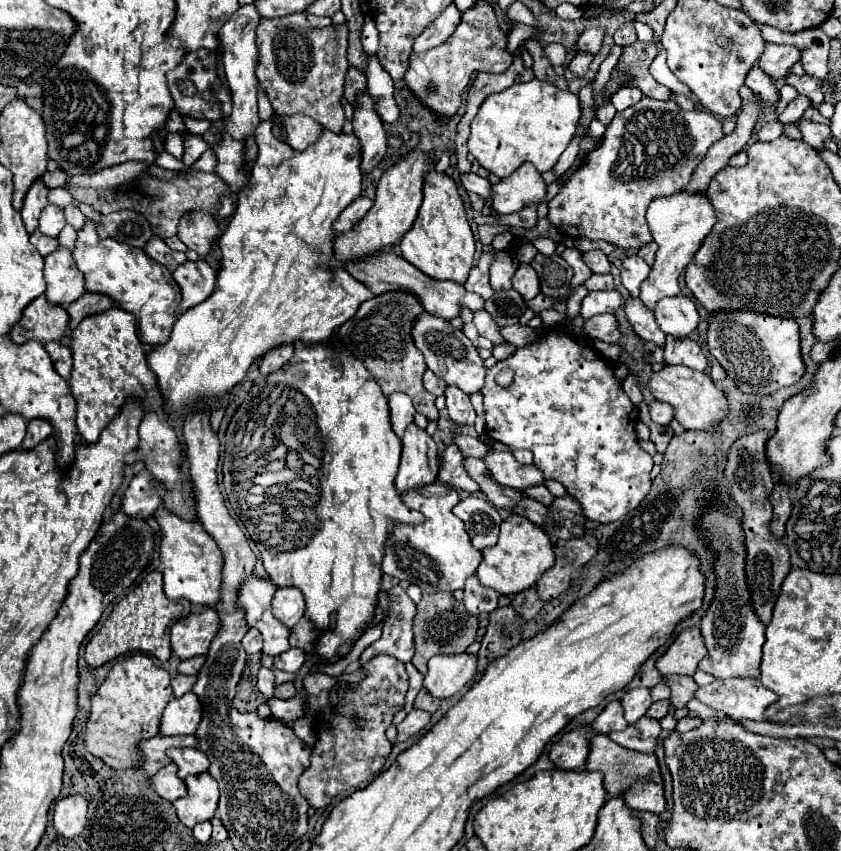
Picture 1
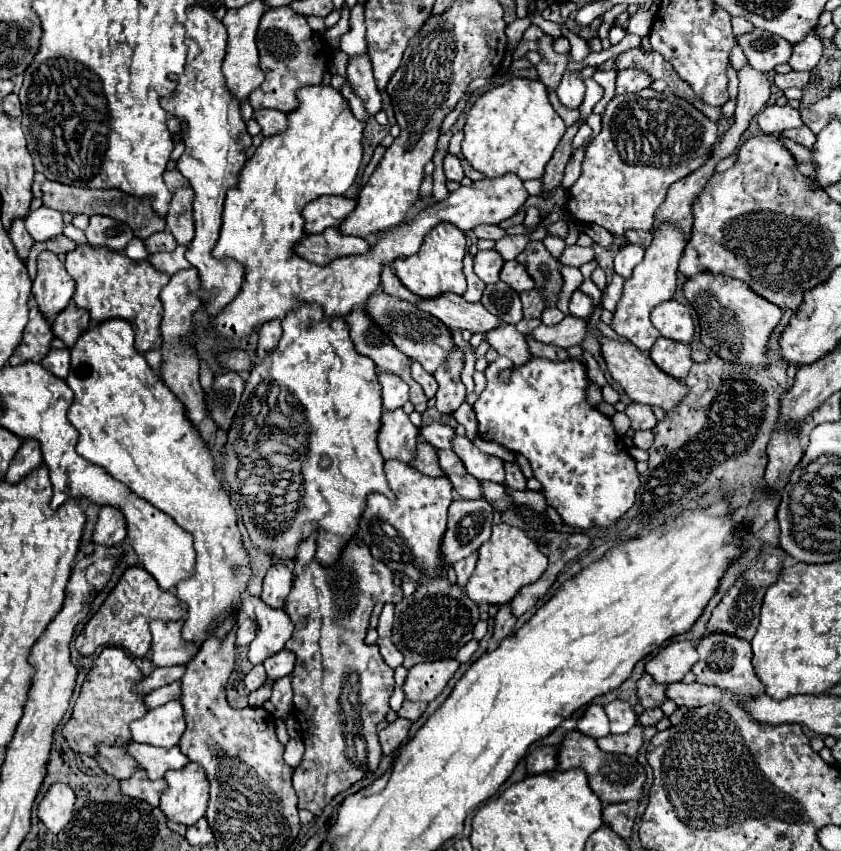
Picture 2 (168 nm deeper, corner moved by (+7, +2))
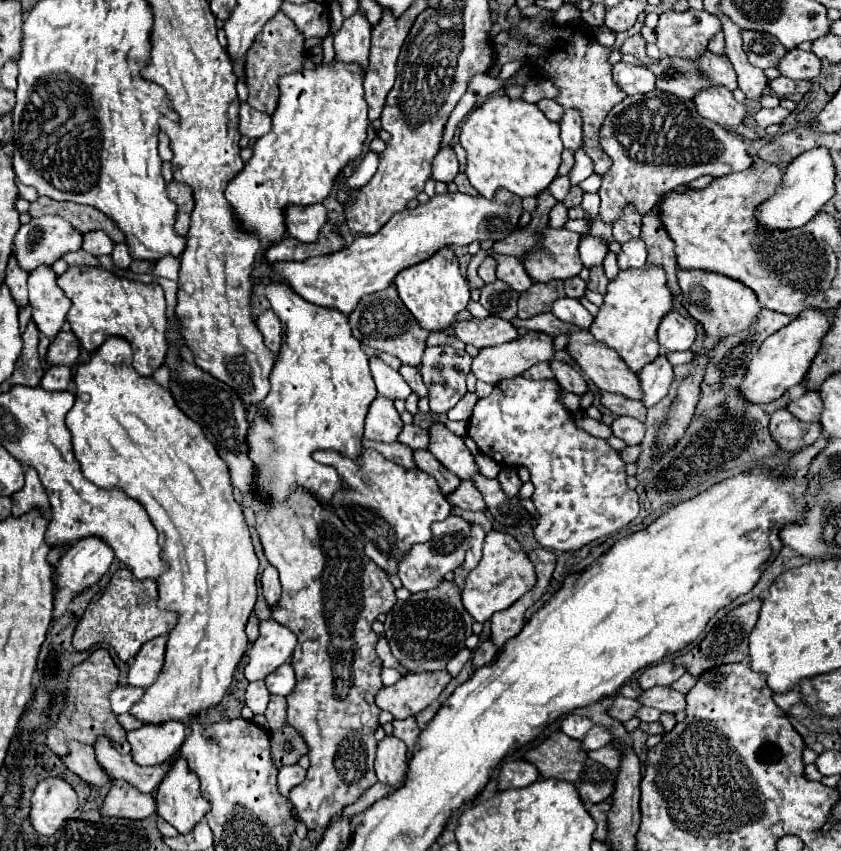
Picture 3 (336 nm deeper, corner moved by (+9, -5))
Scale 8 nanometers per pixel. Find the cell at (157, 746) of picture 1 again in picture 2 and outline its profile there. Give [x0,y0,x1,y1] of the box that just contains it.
[96,745,136,781]

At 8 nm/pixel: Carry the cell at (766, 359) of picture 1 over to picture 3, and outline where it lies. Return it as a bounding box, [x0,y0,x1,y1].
[678,270,762,340]

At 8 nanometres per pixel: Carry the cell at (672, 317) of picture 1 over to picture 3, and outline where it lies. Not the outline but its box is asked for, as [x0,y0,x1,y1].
[658,310,696,352]

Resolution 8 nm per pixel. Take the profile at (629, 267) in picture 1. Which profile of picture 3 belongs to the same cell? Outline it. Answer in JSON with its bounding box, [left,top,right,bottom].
[618,240,646,270]

